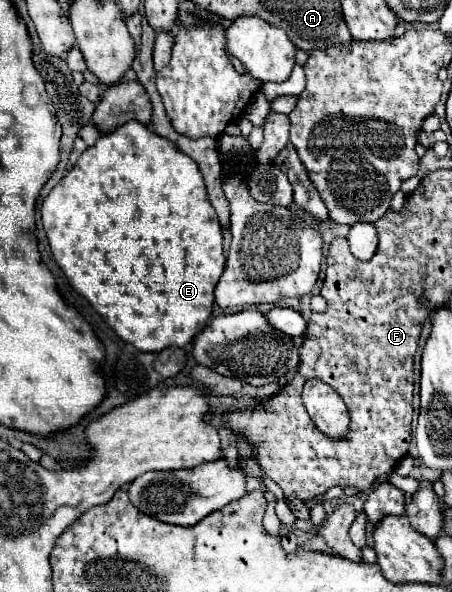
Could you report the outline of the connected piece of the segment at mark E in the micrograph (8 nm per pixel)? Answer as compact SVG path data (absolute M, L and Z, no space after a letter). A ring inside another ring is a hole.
M133 120L133 122L117 128L111 134L103 134L95 146L85 150L81 154L79 162L75 164L75 168L69 174L65 174L63 180L43 200L41 220L43 220L43 228L47 234L51 252L55 256L55 262L65 272L65 276L69 278L73 288L91 302L91 306L107 320L107 324L117 332L119 338L133 344L137 350L161 352L167 346L183 348L197 336L197 332L201 332L205 328L205 324L211 316L211 310L213 310L213 302L215 302L213 290L215 290L215 286L223 274L223 268L225 268L223 234L221 234L219 218L217 218L215 208L209 202L209 196L205 190L205 180L201 178L197 164L189 156L175 150L175 146L169 140L161 138L155 132L149 132L149 128L145 124Z

